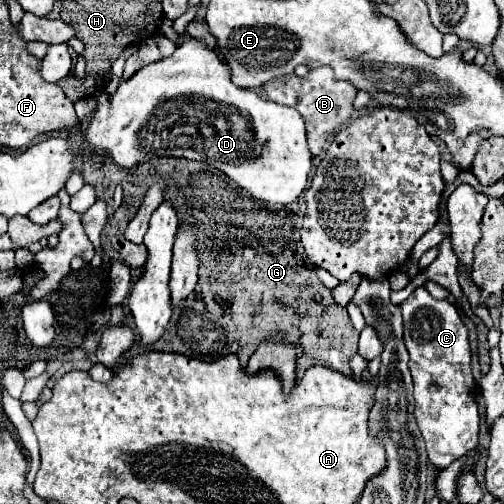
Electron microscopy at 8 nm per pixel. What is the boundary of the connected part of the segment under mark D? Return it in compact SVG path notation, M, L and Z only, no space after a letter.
M187 39L177 45L171 57L143 67L129 81L121 81L113 95L101 93L95 99L97 113L87 127L87 153L95 165L103 163L103 149L107 149L109 159L121 167L135 167L137 163L147 161L147 155L203 161L221 169L239 187L271 205L293 205L307 187L313 157L307 147L305 119L291 107L283 107L271 99L259 97L255 91L233 85L229 67L225 67L217 53L201 47L195 39Z

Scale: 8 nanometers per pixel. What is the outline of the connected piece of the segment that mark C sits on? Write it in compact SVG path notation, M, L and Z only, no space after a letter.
M417 287L399 307L403 315L403 339L411 357L409 369L415 383L415 419L427 443L429 461L445 469L477 445L479 433L467 327L451 301L433 299L425 287Z

